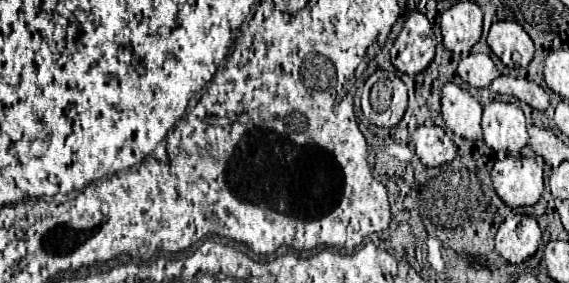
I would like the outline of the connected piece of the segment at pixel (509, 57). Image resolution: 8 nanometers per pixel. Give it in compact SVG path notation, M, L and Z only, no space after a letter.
M498 20L490 26L488 46L508 68L524 68L534 56L534 42L514 20Z

